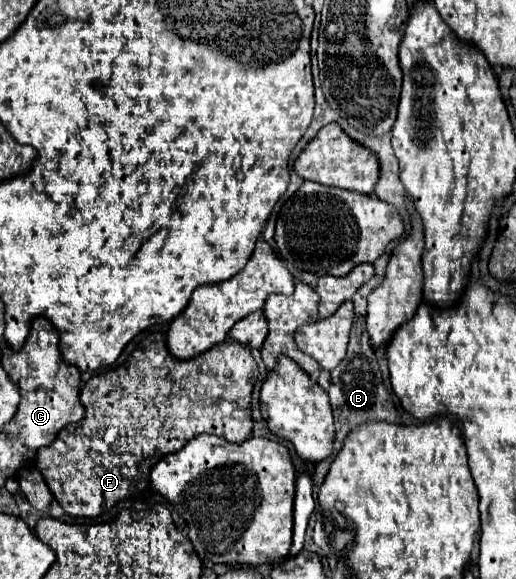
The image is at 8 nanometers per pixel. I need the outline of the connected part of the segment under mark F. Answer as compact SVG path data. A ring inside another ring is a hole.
M151 327L143 333L137 349L123 365L99 373L85 383L83 421L67 425L53 445L37 451L37 469L61 507L73 517L89 517L89 505L93 509L97 505L109 509L125 499L141 497L149 489L149 469L153 469L161 457L183 449L189 439L209 433L225 437L229 443L243 443L251 435L251 391L255 377L257 363L251 351L237 341L225 339L203 355L189 361L177 361L165 347L163 327ZM225 401L235 405L223 407L221 403Z

